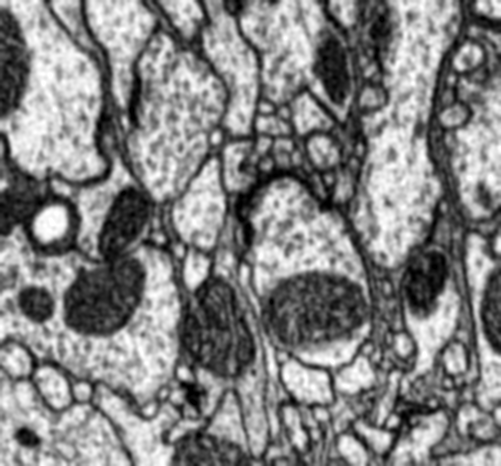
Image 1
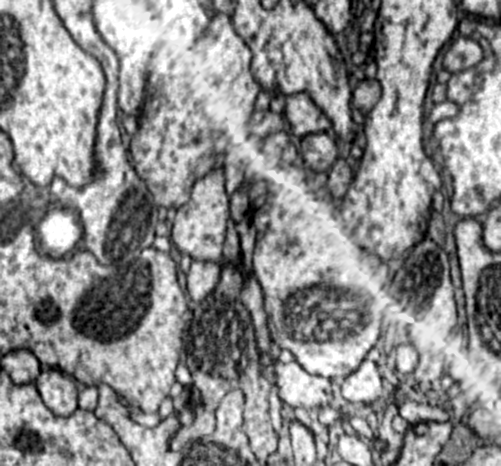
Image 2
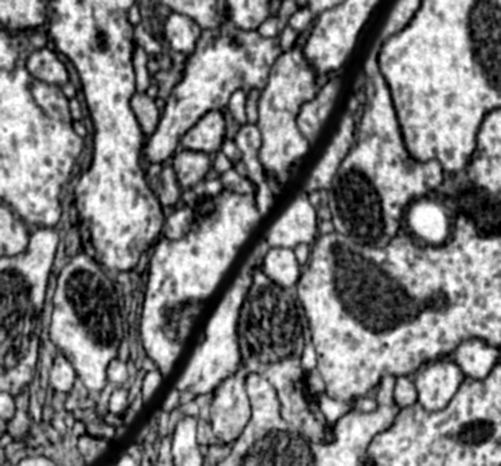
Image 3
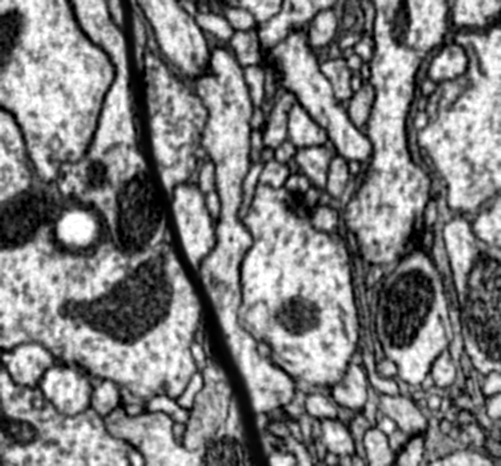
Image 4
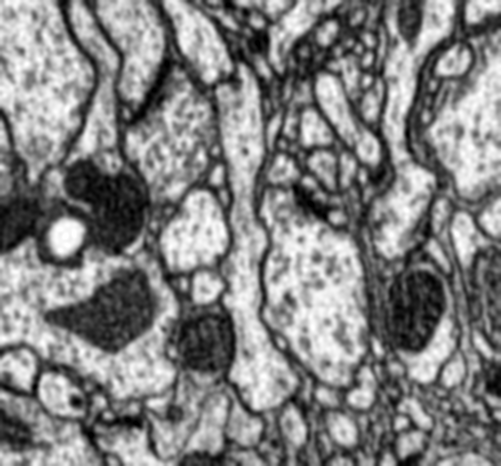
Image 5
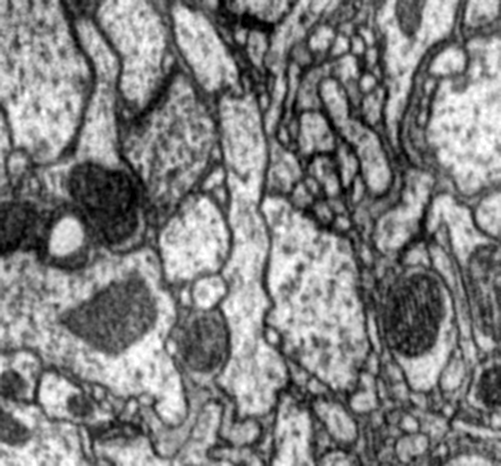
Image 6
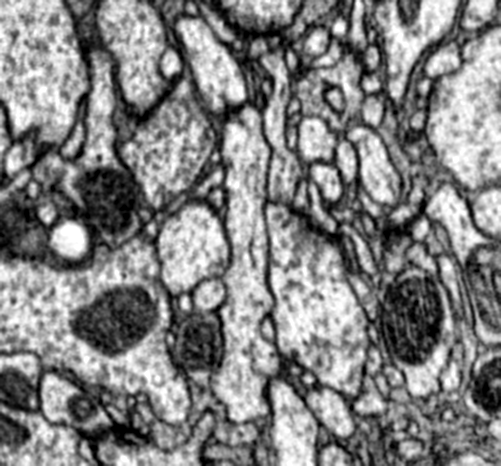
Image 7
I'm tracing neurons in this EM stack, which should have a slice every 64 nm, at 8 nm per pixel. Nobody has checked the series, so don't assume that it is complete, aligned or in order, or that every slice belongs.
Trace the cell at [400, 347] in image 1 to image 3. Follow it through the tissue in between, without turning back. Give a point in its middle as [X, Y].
[116, 375]

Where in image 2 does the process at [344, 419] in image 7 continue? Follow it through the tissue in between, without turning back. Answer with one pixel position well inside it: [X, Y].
[351, 448]

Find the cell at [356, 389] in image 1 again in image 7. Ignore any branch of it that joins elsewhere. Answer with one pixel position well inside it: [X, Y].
[371, 404]

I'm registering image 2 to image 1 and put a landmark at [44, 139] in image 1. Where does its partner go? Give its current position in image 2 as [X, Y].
[48, 144]

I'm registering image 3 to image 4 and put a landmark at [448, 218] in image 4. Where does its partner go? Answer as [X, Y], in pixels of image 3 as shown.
[57, 225]

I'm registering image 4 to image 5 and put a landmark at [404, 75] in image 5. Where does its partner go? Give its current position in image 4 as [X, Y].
[394, 78]

